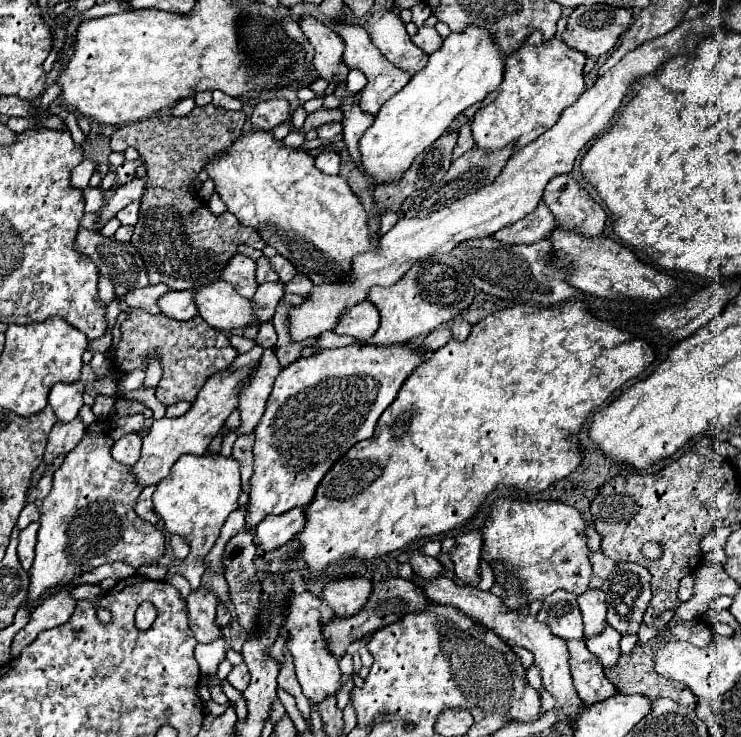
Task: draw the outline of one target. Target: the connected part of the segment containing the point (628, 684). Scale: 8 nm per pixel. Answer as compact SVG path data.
M650 644L636 646L630 656L622 654L616 668L606 672L606 676L622 694L644 694L650 700L668 696L678 704L692 706L690 688L654 672L654 650Z

